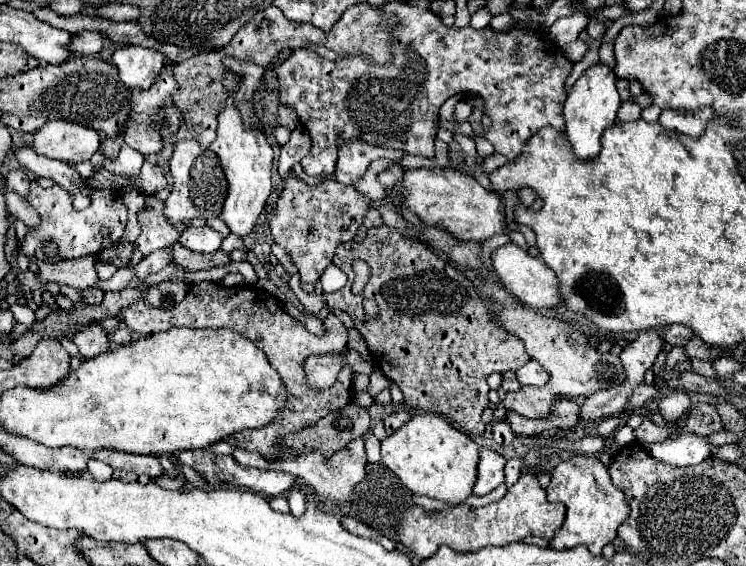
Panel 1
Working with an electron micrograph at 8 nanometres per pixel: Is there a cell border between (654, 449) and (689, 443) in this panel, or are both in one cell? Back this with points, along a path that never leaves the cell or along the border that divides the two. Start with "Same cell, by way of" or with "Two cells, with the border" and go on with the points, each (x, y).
Same cell, by way of (672, 451)

